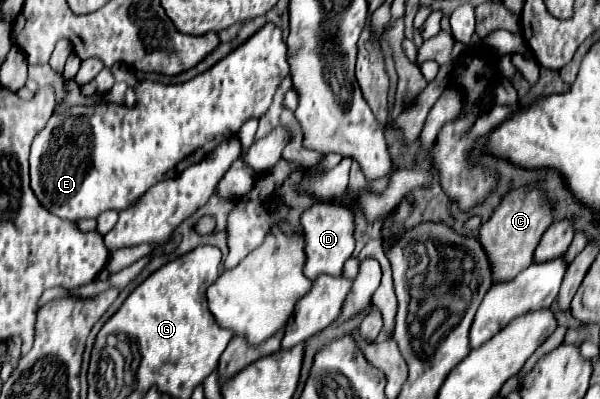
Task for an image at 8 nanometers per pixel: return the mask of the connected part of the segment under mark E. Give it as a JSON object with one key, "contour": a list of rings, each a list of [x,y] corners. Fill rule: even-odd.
{"contour":[[[265,23],[211,69],[185,83],[163,83],[159,79],[137,81],[135,107],[101,103],[91,107],[61,109],[49,117],[47,125],[37,133],[31,145],[31,189],[47,211],[67,221],[97,217],[107,209],[123,211],[157,181],[181,173],[187,157],[191,157],[197,149],[209,153],[223,139],[233,137],[245,121],[265,115],[277,87],[289,73],[289,45],[283,31],[275,23]]]}

